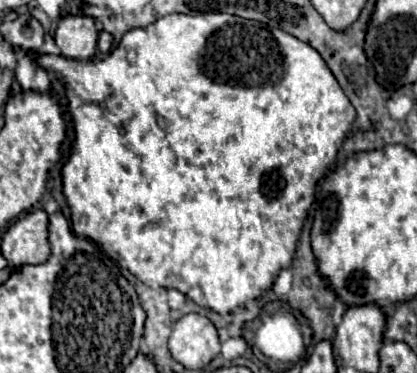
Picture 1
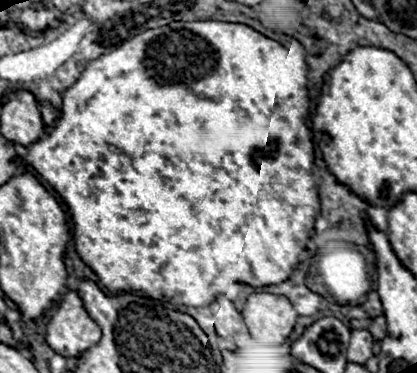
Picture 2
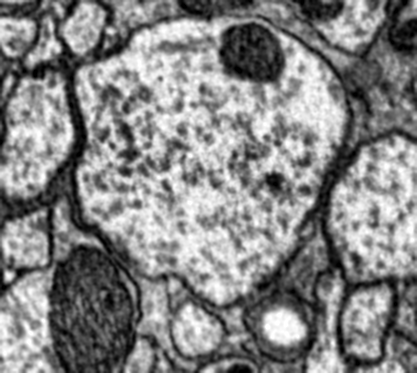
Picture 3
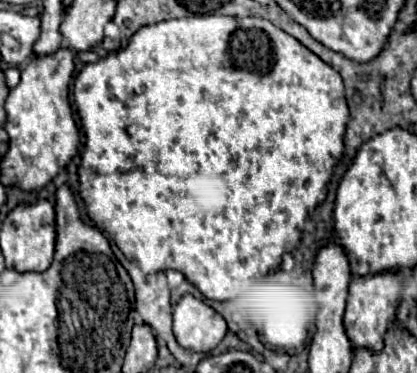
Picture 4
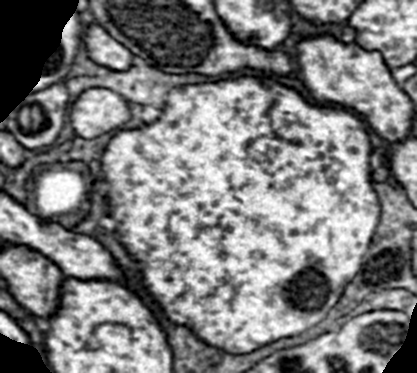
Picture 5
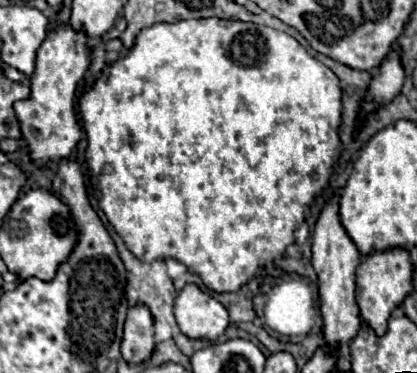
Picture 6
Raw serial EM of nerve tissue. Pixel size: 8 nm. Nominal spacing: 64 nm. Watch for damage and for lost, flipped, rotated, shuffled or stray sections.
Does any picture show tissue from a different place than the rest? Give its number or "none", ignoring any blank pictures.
none

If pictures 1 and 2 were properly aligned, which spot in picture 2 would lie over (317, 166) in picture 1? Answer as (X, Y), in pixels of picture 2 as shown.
(297, 110)

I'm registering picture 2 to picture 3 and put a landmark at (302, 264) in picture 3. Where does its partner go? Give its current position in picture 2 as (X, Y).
(329, 204)

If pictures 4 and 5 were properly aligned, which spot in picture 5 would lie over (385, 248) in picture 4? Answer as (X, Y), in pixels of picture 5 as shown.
(68, 310)

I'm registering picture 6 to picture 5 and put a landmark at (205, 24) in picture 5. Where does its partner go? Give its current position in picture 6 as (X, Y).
(69, 270)

